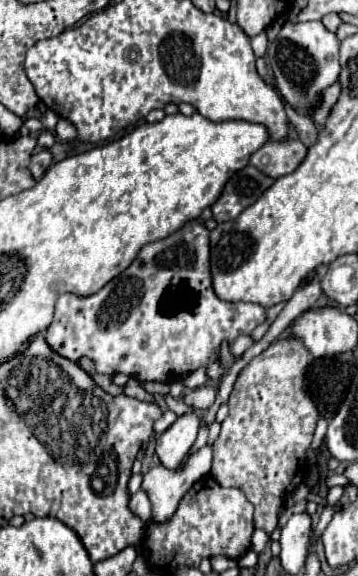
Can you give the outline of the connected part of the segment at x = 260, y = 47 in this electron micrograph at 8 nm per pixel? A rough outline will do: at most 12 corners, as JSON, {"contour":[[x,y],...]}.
{"contour":[[266,31],[250,37],[256,57],[266,55]]}

